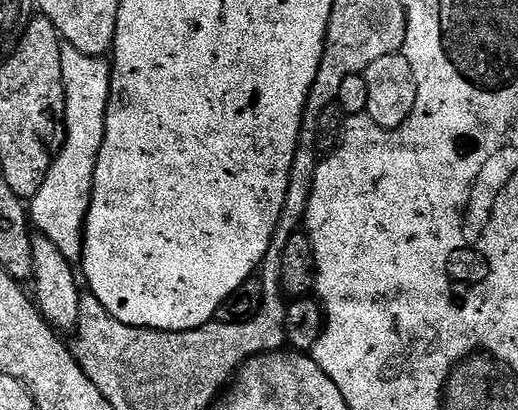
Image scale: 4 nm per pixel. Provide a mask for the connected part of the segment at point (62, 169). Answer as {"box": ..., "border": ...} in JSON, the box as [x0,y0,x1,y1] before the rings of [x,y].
{"box":[30,45,112,260],"border":[[[62,45],[62,80],[64,81],[64,133],[60,151],[52,161],[42,188],[30,199],[30,222],[62,256],[76,260],[84,252],[84,221],[94,188],[94,168],[102,140],[106,136],[106,108],[112,83],[112,67],[104,56],[78,52]]]}

